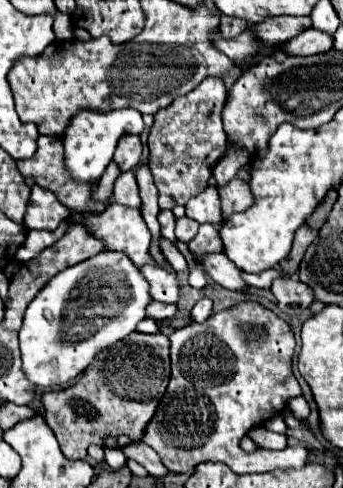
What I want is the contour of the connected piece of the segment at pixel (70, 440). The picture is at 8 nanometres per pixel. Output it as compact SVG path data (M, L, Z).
M131 332L125 340L117 342L111 350L101 352L87 372L69 388L49 392L43 396L43 420L59 440L59 448L67 460L87 458L87 446L99 444L103 448L123 448L143 438L145 426L157 410L159 398L163 396L169 382L169 338L165 334L139 334Z

